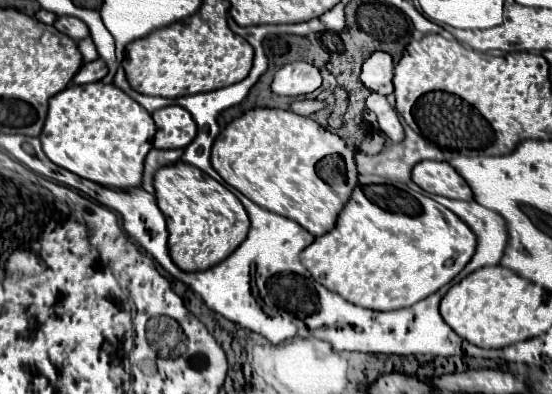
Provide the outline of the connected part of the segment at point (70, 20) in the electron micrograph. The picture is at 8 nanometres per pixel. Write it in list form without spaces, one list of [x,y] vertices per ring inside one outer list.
[[[57,17],[55,23],[53,23],[53,27],[57,31],[69,35],[75,41],[81,41],[81,39],[85,39],[89,35],[87,25],[81,19],[77,19],[77,17]]]

